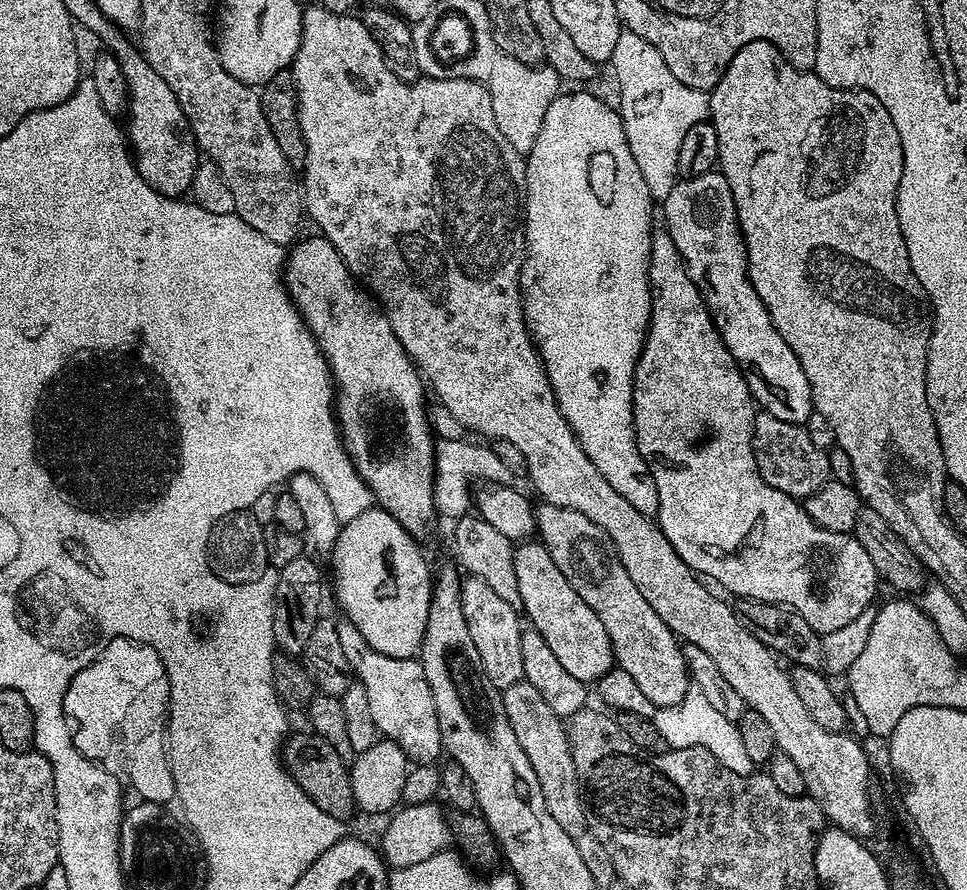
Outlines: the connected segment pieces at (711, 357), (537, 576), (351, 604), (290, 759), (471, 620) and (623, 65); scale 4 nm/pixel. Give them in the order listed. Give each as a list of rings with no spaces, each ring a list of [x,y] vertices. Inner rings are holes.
[[[656,230],[652,233],[650,242],[650,262],[648,263],[648,281],[652,291],[652,313],[648,323],[648,334],[644,337],[644,349],[640,351],[640,357],[634,370],[634,382],[632,383],[632,413],[634,414],[634,430],[638,450],[650,466],[650,474],[654,474],[654,486],[658,486],[658,510],[655,519],[658,521],[662,534],[674,546],[678,558],[686,562],[686,566],[701,577],[707,578],[713,585],[721,584],[728,592],[733,592],[733,597],[745,600],[761,600],[762,602],[774,602],[785,604],[787,608],[795,608],[815,632],[821,634],[839,630],[858,614],[869,611],[873,607],[872,599],[876,596],[876,584],[878,577],[874,570],[874,562],[870,562],[870,554],[862,547],[862,542],[856,540],[855,535],[847,532],[835,532],[834,530],[822,530],[806,514],[803,503],[795,500],[790,494],[782,494],[782,490],[774,490],[762,474],[758,474],[758,462],[754,462],[754,446],[752,435],[754,434],[754,418],[758,411],[758,405],[752,399],[752,392],[748,389],[748,383],[740,367],[734,362],[730,350],[722,342],[716,323],[712,321],[712,315],[708,312],[706,302],[694,286],[690,278],[688,268],[684,264],[682,254],[678,254],[678,246],[674,246],[674,238],[666,230]]]
[[[524,542],[513,551],[514,574],[518,582],[518,594],[522,605],[523,615],[531,627],[550,646],[550,650],[558,662],[574,678],[578,678],[586,686],[601,680],[612,667],[612,643],[610,634],[606,634],[606,626],[602,620],[570,586],[566,574],[554,566],[554,558],[546,550],[546,546],[539,542]]]
[[[371,506],[358,518],[341,527],[336,545],[330,553],[332,576],[336,579],[336,600],[343,615],[366,638],[375,652],[390,658],[413,659],[420,651],[426,634],[426,618],[432,601],[433,569],[428,569],[428,560],[419,548],[417,537],[411,536],[389,512],[379,506]]]
[[[308,730],[298,733],[297,736],[289,735],[282,745],[282,763],[294,782],[298,782],[298,786],[302,786],[302,790],[312,799],[314,806],[318,806],[318,810],[326,810],[330,818],[345,822],[351,821],[352,815],[357,815],[349,765],[338,758],[338,753],[334,746],[330,746],[330,742]]]
[[[468,576],[461,583],[462,614],[466,614],[466,626],[470,626],[470,638],[474,638],[474,650],[478,650],[480,668],[486,678],[498,689],[509,688],[524,679],[522,670],[522,616],[519,611],[486,586],[477,576]]]
[[[627,30],[621,31],[614,46],[611,68],[616,75],[616,88],[620,91],[618,111],[626,130],[630,154],[634,154],[638,170],[642,170],[642,178],[646,186],[650,186],[653,201],[663,202],[678,179],[678,150],[682,138],[686,138],[686,130],[709,119],[709,93],[678,82],[678,78],[670,74],[666,62],[662,62],[662,54],[658,54],[650,42]]]

